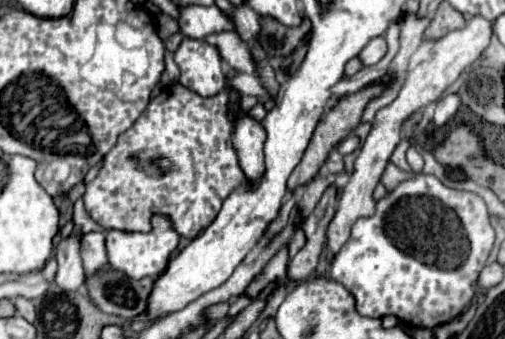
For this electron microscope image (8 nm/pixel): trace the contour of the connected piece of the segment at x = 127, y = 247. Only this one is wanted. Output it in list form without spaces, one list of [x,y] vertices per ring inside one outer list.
[[[154,217],[150,233],[128,233],[128,231],[118,231],[110,229],[106,233],[106,249],[108,249],[108,261],[114,269],[124,271],[132,279],[140,277],[158,277],[166,263],[170,253],[178,247],[178,233],[174,233],[174,225],[166,221],[166,217]]]

